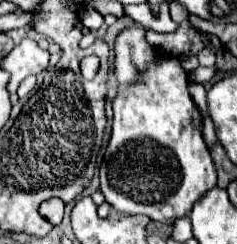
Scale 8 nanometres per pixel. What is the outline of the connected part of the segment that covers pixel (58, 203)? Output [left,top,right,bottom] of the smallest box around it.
[39,198,63,226]

